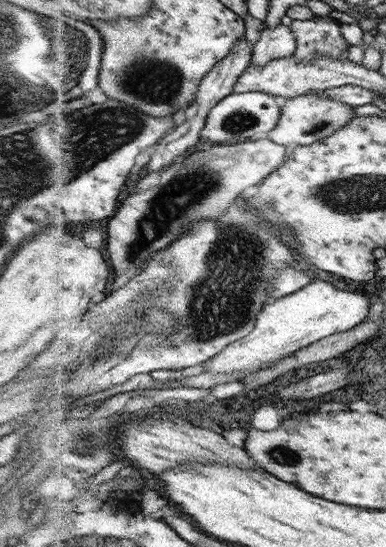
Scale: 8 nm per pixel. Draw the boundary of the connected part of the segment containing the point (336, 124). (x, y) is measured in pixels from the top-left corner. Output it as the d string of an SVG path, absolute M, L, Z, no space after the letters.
M314 93L290 98L284 103L280 123L274 131L269 133L269 138L276 143L286 145L289 149L312 145L332 135L338 128L347 126L349 121L356 117L352 112L353 108L354 106L347 103L332 101Z

